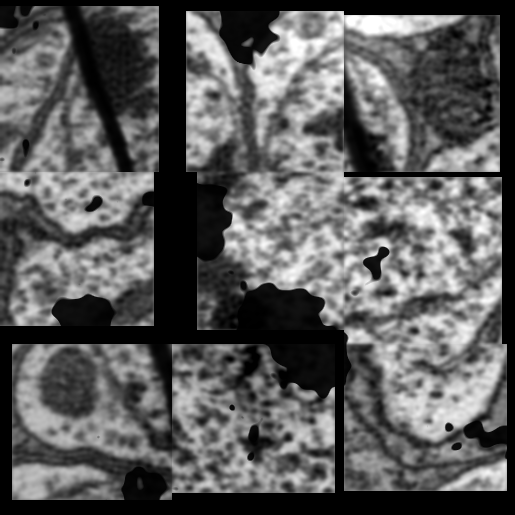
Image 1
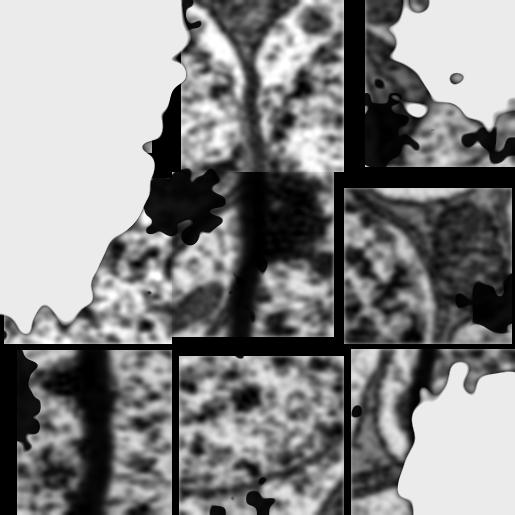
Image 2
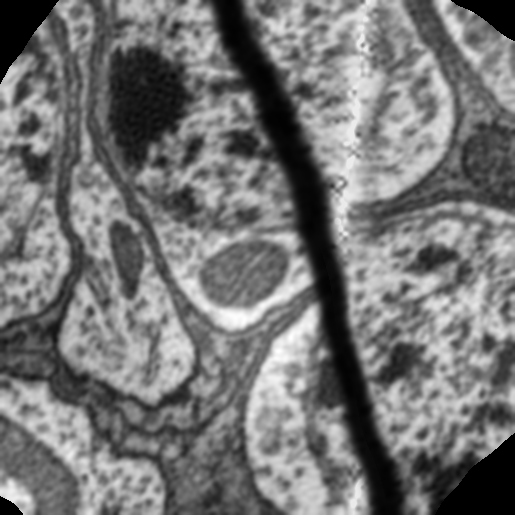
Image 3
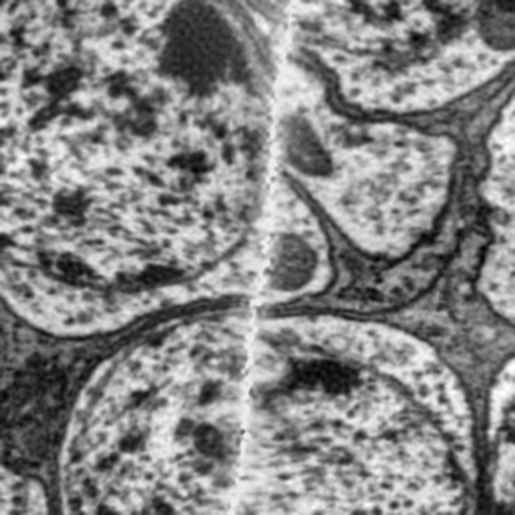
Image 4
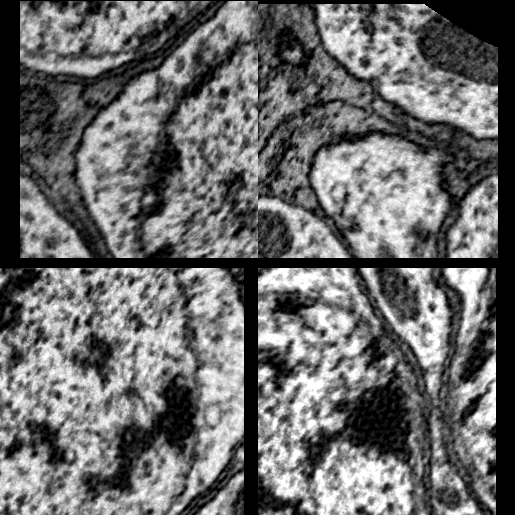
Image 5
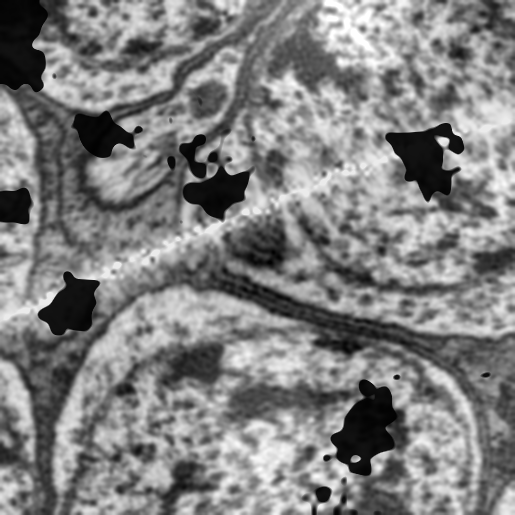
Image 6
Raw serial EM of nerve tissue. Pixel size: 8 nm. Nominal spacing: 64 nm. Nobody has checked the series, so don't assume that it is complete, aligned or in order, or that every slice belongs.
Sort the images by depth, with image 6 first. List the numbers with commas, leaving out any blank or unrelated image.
6, 5, 4, 3, 2, 1

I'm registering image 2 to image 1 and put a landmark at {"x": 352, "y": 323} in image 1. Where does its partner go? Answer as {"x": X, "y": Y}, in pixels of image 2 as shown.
{"x": 202, "y": 495}

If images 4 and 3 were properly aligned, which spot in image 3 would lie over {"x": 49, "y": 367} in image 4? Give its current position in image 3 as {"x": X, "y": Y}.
{"x": 480, "y": 157}

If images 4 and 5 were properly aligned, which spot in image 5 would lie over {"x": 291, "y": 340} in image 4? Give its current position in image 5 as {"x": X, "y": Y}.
{"x": 196, "y": 456}

